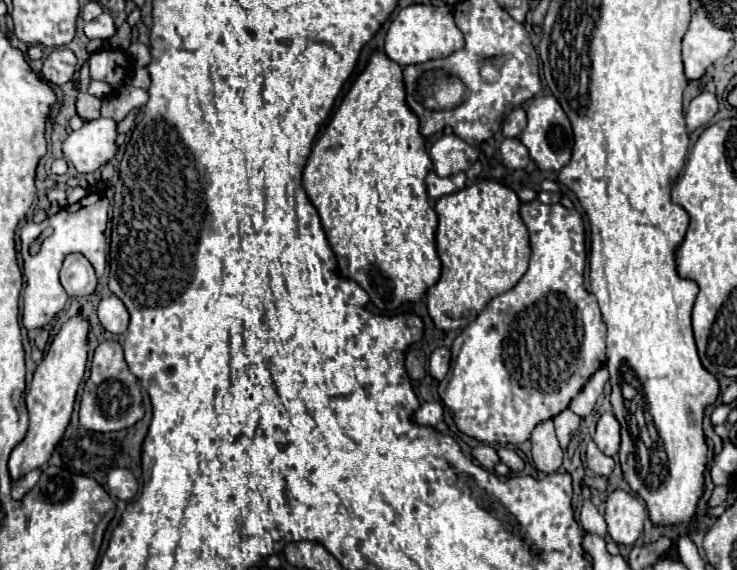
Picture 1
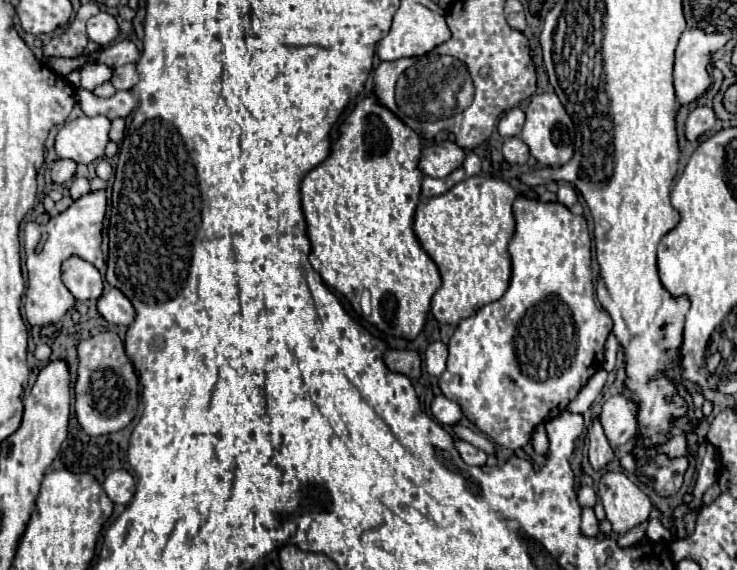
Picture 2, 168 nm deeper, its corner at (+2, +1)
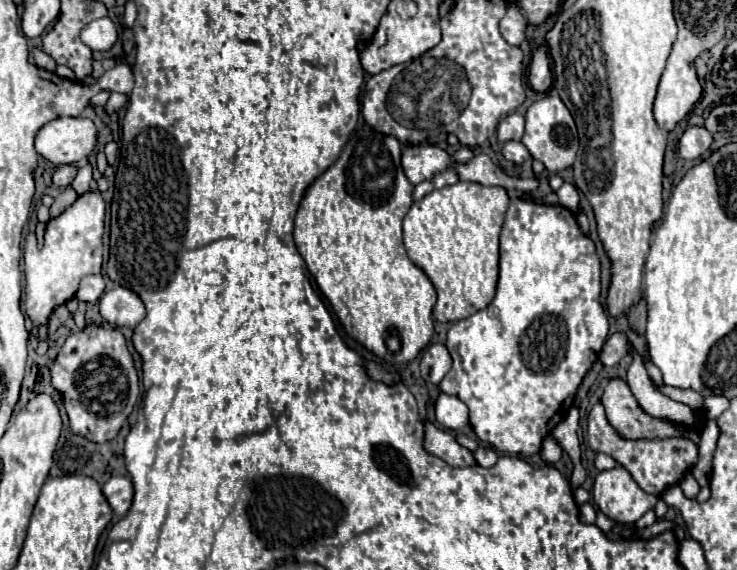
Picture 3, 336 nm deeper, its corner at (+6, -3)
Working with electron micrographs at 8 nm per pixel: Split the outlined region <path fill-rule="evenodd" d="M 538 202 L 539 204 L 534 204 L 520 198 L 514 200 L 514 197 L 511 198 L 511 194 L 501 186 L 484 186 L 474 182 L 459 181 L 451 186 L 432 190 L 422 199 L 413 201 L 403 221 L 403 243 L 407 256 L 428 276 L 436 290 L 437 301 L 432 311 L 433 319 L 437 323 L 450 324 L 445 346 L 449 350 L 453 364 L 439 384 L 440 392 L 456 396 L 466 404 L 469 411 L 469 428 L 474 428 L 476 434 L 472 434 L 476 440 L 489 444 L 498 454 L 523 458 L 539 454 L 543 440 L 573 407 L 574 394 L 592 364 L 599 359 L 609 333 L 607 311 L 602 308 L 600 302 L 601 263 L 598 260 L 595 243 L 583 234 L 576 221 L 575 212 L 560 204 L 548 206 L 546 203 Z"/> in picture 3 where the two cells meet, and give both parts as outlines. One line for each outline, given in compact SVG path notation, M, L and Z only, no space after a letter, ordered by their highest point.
M459 181L451 186L448 185L438 190L432 190L429 194L423 196L422 199L413 201L412 207L410 207L410 210L406 214L406 217L404 217L403 221L403 243L406 247L407 256L410 257L410 261L412 261L415 266L418 266L434 285L437 301L433 308L432 315L437 323L451 324L457 320L468 318L472 313L484 309L488 306L488 303L492 302L494 299L499 280L499 236L505 220L505 214L508 211L510 198L511 194L501 186L484 186L474 182Z
M510 198L508 211L499 236L499 280L496 294L492 302L488 303L484 309L472 313L468 318L457 320L450 324L447 329L447 339L445 346L449 350L453 364L448 374L439 384L441 393L456 396L466 404L469 411L469 428L474 428L472 433L476 440L489 444L501 455L515 455L518 457L529 458L539 454L543 440L551 434L554 427L566 417L568 410L573 407L574 394L578 391L580 383L585 378L585 374L590 370L592 364L599 359L600 351L607 340L609 324L606 310L602 308L600 302L601 281L600 281L600 260L596 253L595 243L587 235L583 234L575 212L564 208L560 204L548 206L546 203L538 201L539 204L520 200L520 198Z

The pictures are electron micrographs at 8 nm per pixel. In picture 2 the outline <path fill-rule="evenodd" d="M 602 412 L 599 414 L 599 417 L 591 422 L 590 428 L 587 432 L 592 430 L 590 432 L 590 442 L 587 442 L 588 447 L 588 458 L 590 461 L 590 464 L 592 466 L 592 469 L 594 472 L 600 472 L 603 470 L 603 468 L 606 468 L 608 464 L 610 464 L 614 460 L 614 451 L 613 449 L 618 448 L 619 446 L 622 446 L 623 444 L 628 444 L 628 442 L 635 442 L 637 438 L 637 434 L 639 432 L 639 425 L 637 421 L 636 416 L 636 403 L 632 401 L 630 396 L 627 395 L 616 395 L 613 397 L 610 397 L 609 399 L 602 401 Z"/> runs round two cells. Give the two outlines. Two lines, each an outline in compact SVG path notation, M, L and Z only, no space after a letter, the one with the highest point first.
M616 395L602 401L599 421L610 447L613 449L635 442L639 432L636 403L630 396Z
M598 418L595 421L591 422L587 434L591 430L592 432L590 432L590 442L587 442L586 444L588 447L588 458L593 471L599 473L601 470L603 470L603 468L606 468L606 466L608 466L608 464L610 464L614 460L614 451L613 448L610 447L609 442L604 435L602 425L600 424Z

